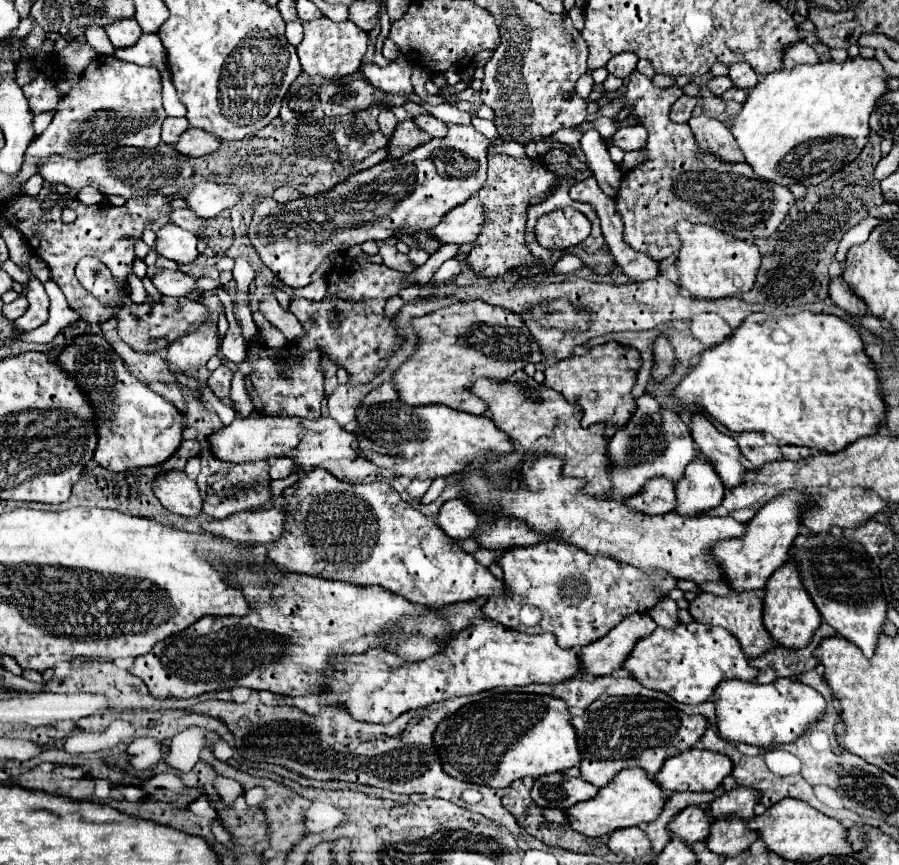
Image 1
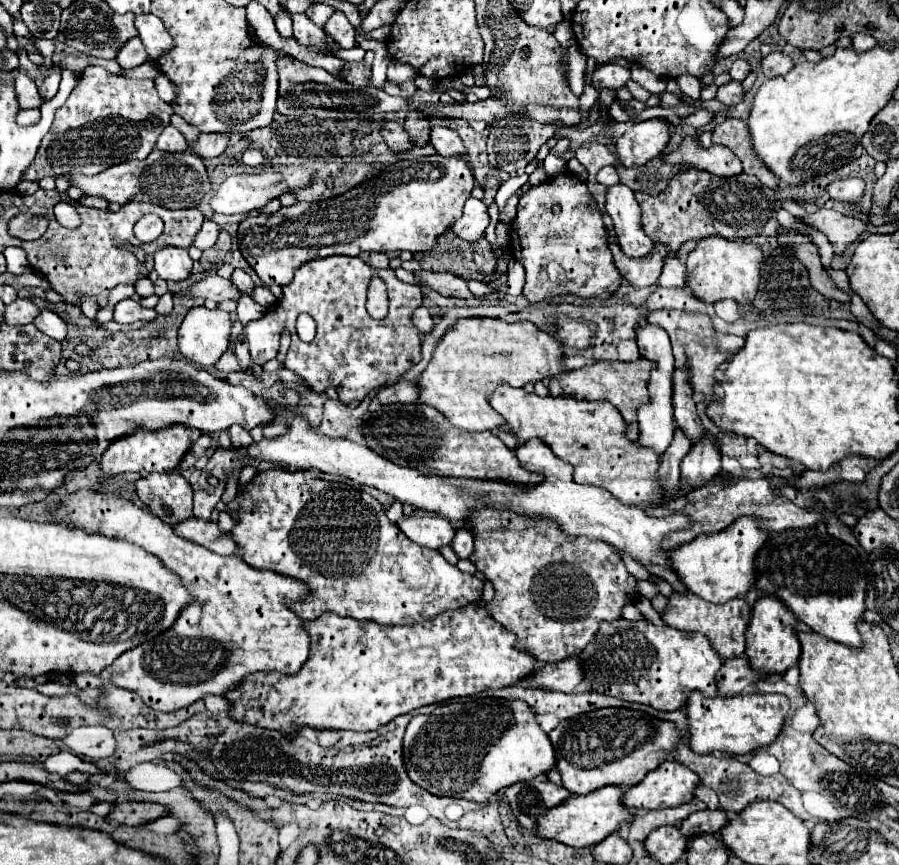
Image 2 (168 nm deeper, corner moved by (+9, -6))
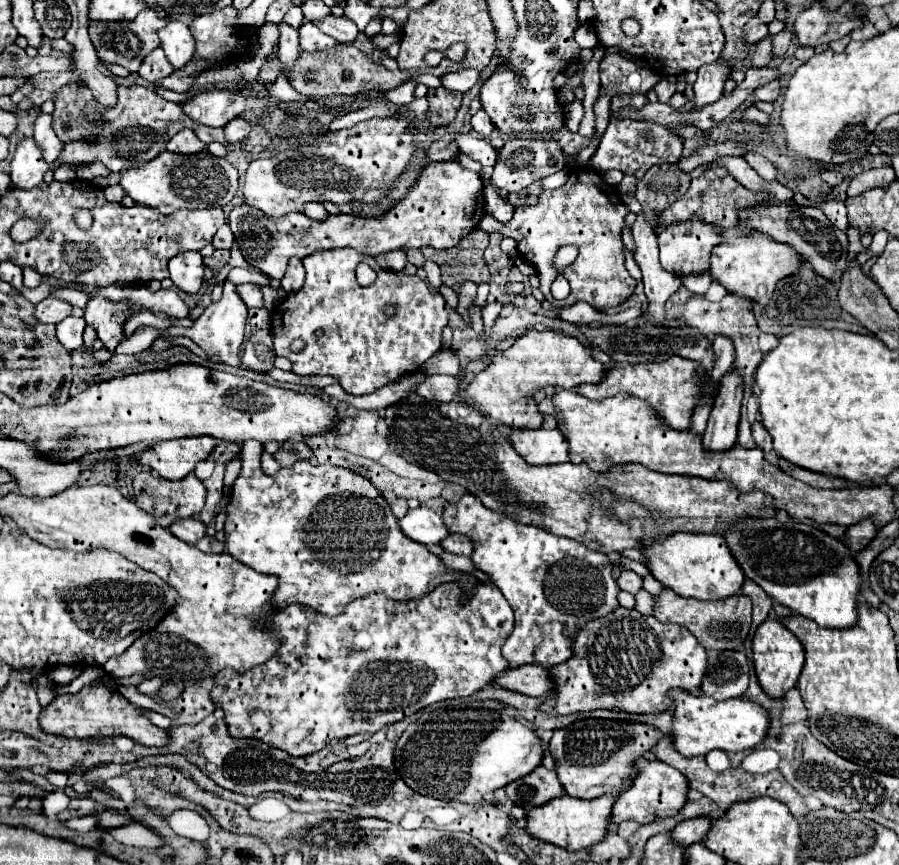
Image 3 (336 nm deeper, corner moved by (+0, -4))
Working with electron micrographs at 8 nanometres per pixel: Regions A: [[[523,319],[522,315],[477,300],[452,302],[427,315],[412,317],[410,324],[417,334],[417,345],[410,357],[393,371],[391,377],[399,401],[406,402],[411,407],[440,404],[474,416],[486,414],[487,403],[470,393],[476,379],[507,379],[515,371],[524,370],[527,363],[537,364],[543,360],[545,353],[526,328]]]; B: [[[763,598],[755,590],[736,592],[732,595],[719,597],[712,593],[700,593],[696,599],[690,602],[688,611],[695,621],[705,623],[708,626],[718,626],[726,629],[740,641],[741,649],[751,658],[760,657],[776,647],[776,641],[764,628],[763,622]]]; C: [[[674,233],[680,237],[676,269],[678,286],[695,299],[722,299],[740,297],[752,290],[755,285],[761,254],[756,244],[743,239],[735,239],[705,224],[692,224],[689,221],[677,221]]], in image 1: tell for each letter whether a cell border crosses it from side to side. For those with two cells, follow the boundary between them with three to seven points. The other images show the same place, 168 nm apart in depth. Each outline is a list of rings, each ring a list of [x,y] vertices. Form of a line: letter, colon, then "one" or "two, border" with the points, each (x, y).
A: one
B: one
C: one

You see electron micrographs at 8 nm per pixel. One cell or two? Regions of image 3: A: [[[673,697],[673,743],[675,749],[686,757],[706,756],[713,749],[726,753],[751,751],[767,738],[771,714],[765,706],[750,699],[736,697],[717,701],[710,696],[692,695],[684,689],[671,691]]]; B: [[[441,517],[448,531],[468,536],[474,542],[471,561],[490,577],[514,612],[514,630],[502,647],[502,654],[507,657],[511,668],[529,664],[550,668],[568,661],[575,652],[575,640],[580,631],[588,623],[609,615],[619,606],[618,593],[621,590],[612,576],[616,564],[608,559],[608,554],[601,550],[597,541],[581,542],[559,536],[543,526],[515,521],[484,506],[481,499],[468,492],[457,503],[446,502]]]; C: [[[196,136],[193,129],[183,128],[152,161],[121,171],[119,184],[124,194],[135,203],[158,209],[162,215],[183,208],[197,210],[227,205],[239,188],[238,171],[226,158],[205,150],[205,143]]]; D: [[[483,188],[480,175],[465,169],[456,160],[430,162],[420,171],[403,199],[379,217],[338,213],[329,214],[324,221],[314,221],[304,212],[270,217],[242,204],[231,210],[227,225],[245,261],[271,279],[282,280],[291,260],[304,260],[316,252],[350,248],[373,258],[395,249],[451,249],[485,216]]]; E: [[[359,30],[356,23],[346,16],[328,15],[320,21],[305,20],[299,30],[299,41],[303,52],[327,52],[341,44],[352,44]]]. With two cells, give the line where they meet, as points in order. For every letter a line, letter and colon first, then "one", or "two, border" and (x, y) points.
A: one
B: one
C: two, border (166, 150), (186, 155), (204, 150)
D: one
E: two, border (315, 21), (315, 24), (323, 32), (341, 43)

